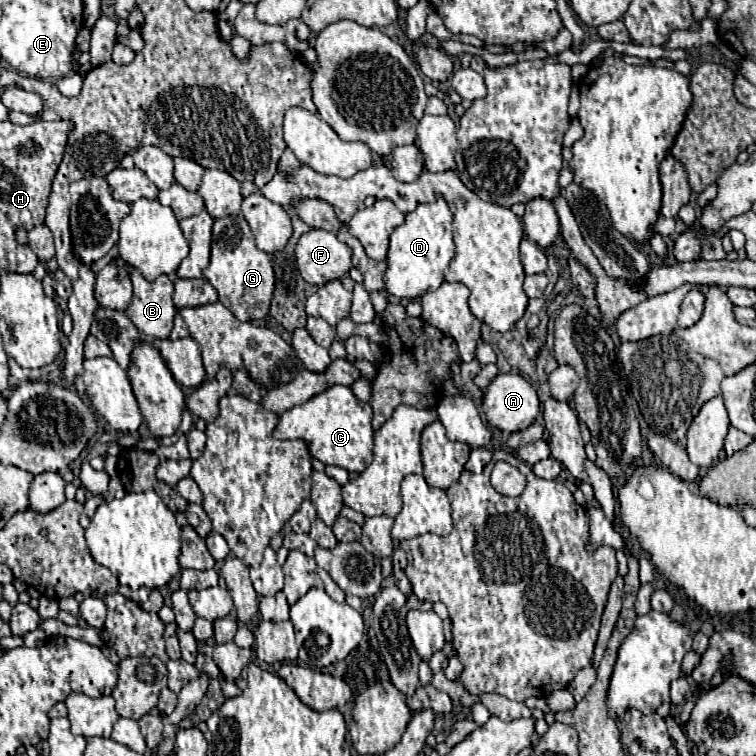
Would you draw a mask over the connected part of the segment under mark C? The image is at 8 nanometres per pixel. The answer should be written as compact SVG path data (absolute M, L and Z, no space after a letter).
M331 386L311 400L293 406L279 416L273 430L277 440L303 440L313 458L323 464L333 464L349 472L363 472L373 460L373 428L371 406L357 400L349 386Z

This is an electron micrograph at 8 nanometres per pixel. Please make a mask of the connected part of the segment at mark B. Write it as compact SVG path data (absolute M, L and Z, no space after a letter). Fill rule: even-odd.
M133 268L133 300L125 310L139 332L151 338L169 338L173 330L173 316L177 308L173 306L173 282L167 274L159 276L155 282L143 278L143 274Z

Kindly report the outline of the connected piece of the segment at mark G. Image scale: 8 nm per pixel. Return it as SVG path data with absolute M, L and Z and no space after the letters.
M225 216L215 220L213 244L211 244L211 264L203 270L203 276L213 284L219 294L219 302L225 304L237 320L251 322L261 320L269 314L275 274L271 266L271 256L255 246L255 236L243 216Z

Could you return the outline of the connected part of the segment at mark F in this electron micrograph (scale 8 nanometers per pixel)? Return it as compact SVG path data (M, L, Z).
M327 230L303 234L295 246L295 258L303 280L315 286L339 280L351 270L351 248Z

